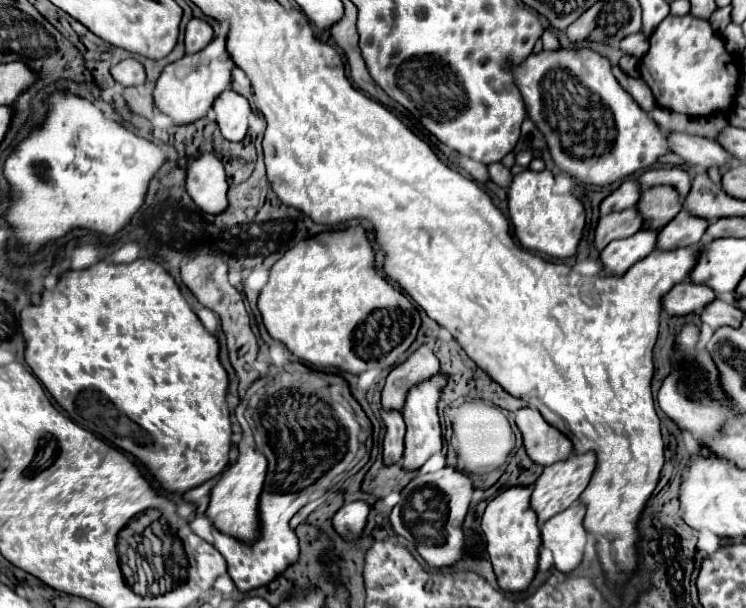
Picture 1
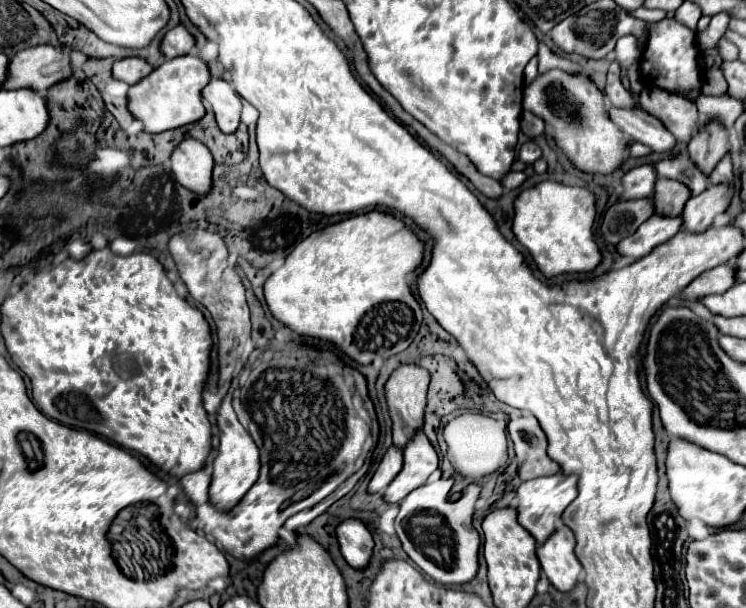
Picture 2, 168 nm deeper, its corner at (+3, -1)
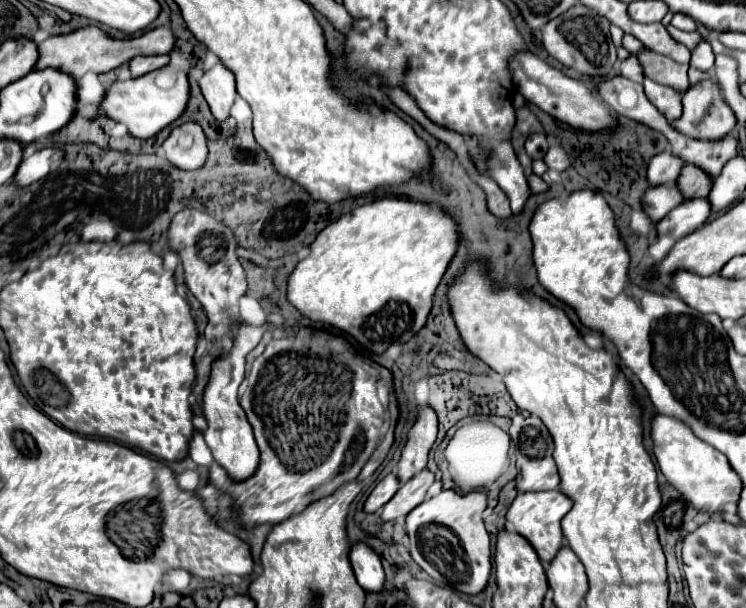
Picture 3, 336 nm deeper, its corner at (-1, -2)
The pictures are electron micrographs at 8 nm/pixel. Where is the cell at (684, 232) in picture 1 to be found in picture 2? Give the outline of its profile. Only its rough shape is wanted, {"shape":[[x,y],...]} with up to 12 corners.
{"shape":[[711,185],[685,203],[683,229],[703,233],[729,205],[729,185]]}

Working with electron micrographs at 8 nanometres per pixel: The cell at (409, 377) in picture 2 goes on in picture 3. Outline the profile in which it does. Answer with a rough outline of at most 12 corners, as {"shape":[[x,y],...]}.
{"shape":[[419,406],[419,418],[397,464],[399,484],[427,466],[437,438],[437,416]]}

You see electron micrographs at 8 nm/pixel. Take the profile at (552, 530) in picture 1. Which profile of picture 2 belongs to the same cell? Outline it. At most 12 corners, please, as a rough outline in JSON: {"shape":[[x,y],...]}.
{"shape":[[559,525],[537,547],[541,567],[559,591],[581,575],[575,535]]}

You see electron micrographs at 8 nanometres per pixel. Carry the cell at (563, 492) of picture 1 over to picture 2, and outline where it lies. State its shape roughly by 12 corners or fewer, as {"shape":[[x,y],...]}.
{"shape":[[577,475],[517,489],[519,523],[543,543],[577,497]]}

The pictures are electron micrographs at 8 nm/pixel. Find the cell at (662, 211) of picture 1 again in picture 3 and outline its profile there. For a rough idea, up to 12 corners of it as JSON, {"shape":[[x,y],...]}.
{"shape":[[685,164],[677,178],[685,200],[705,198],[711,176],[703,168]]}

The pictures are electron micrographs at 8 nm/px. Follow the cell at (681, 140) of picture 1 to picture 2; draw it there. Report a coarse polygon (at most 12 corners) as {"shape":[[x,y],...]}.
{"shape":[[615,109],[611,119],[635,141],[671,153],[677,139],[645,109]]}

